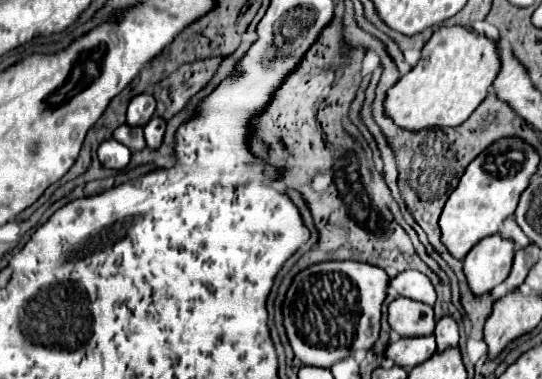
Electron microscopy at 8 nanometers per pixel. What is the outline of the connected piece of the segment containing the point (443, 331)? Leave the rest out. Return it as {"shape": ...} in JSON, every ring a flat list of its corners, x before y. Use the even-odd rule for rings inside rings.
{"shape":[[442,317,436,323,436,343,438,343,438,353,442,353,442,349,452,349,458,347,458,325,452,317]]}

